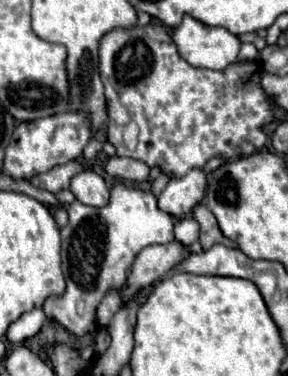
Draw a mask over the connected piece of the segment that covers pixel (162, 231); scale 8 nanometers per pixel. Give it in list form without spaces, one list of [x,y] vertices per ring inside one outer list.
[[[116,181],[110,187],[110,203],[106,207],[94,209],[94,207],[78,205],[78,201],[74,201],[68,207],[68,223],[60,229],[62,231],[62,271],[66,277],[66,291],[60,297],[48,297],[48,301],[44,301],[44,311],[50,319],[56,319],[62,327],[66,327],[70,333],[78,337],[94,331],[96,309],[102,297],[106,295],[108,289],[112,287],[122,289],[126,285],[128,271],[138,251],[142,251],[148,245],[174,239],[174,219],[172,215],[164,213],[156,201],[158,201],[156,195],[152,195],[150,191],[144,191],[136,185],[126,185],[122,181]]]

